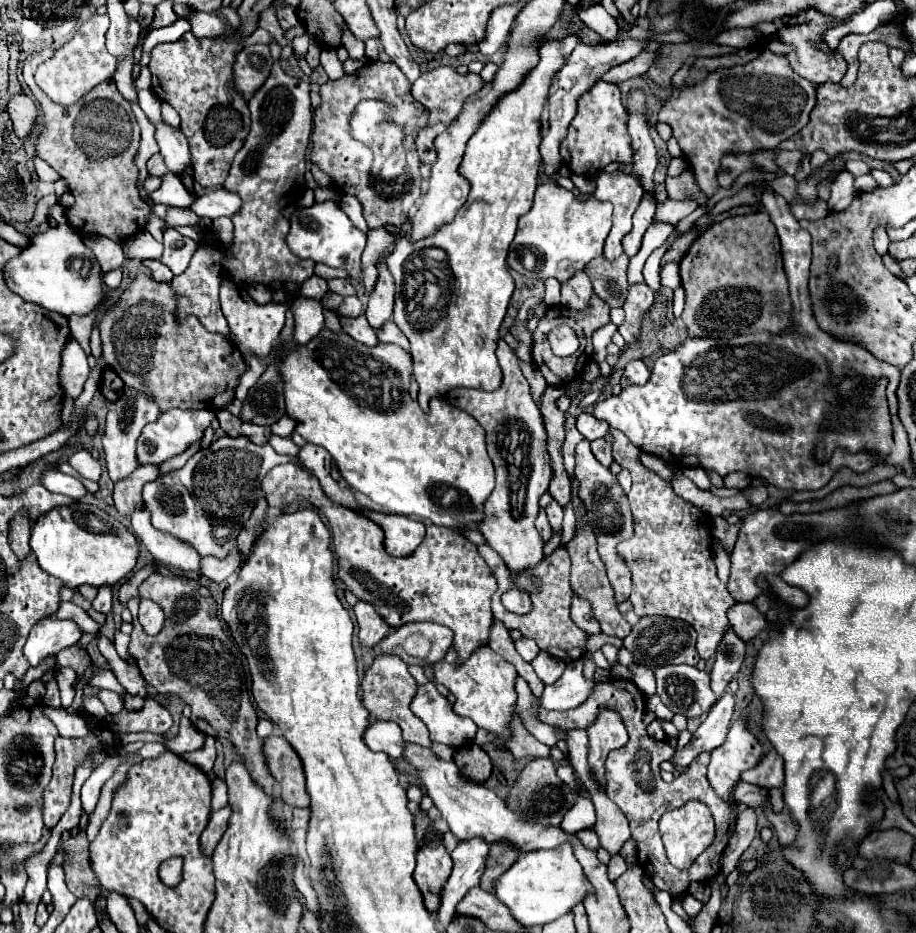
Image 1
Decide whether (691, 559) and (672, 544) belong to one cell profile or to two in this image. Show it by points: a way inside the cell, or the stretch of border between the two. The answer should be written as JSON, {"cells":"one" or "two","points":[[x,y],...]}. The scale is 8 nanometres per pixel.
{"cells":"one","points":[[682,564]]}

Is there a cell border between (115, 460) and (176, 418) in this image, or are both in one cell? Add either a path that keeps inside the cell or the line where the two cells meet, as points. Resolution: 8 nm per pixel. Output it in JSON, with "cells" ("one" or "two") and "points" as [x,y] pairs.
{"cells":"two","points":[[141,464],[138,463],[136,457],[136,441],[139,440],[144,427],[148,426],[148,423],[153,423],[161,412]]}

